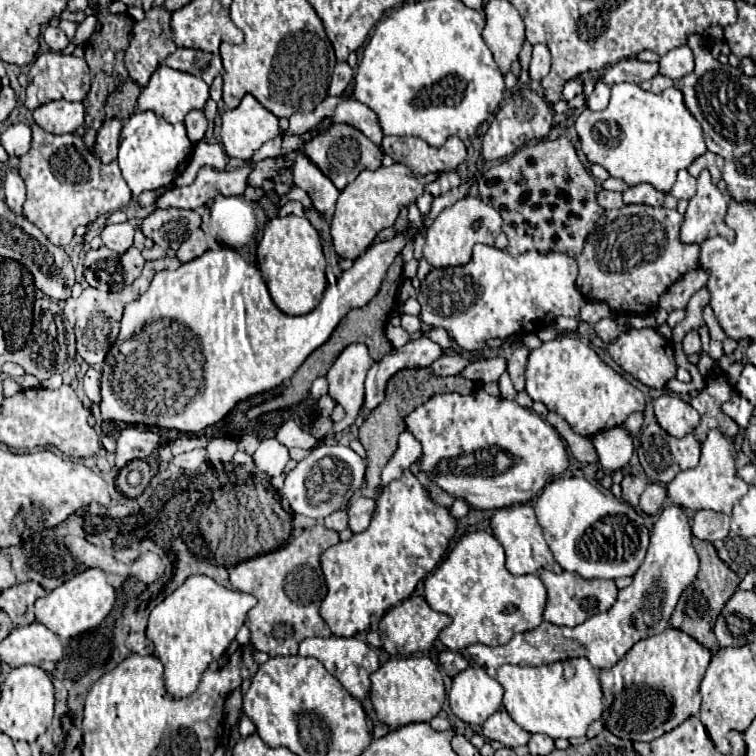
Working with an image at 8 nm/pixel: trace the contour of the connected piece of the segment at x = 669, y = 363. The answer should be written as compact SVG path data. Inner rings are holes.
M640 328L640 330L630 330L618 336L616 342L612 342L608 346L608 352L612 356L612 360L630 376L634 376L636 380L640 380L642 384L650 386L650 388L658 388L662 390L664 384L676 376L676 362L674 362L674 348L672 348L672 340L666 340L664 336L660 336L656 330L652 328Z

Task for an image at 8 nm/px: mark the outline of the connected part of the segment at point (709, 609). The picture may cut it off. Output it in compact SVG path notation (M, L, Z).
M694 538L694 548L700 556L700 572L696 576L696 580L682 592L678 606L670 618L670 626L686 632L688 636L696 638L700 644L704 644L712 654L718 652L718 640L714 636L714 622L722 610L722 606L730 600L730 596L738 590L740 578L736 572L732 572L718 556L718 552L714 550L714 546L710 542L704 540L696 540Z

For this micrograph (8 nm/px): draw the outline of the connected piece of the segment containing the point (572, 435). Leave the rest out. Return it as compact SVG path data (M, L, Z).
M548 412L546 420L548 420L548 422L558 430L558 434L566 440L566 444L568 444L570 452L576 456L576 460L580 460L580 462L596 462L596 452L594 452L594 448L592 448L590 438L584 438L584 436L576 434L576 432L568 426L568 422L566 422L562 416L558 416L556 412Z

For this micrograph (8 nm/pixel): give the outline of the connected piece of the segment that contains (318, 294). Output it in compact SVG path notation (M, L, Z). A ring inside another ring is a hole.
M290 214L286 218L272 218L266 224L264 236L258 244L258 268L268 284L274 304L284 314L308 314L318 306L326 288L326 260L318 232L304 216Z

